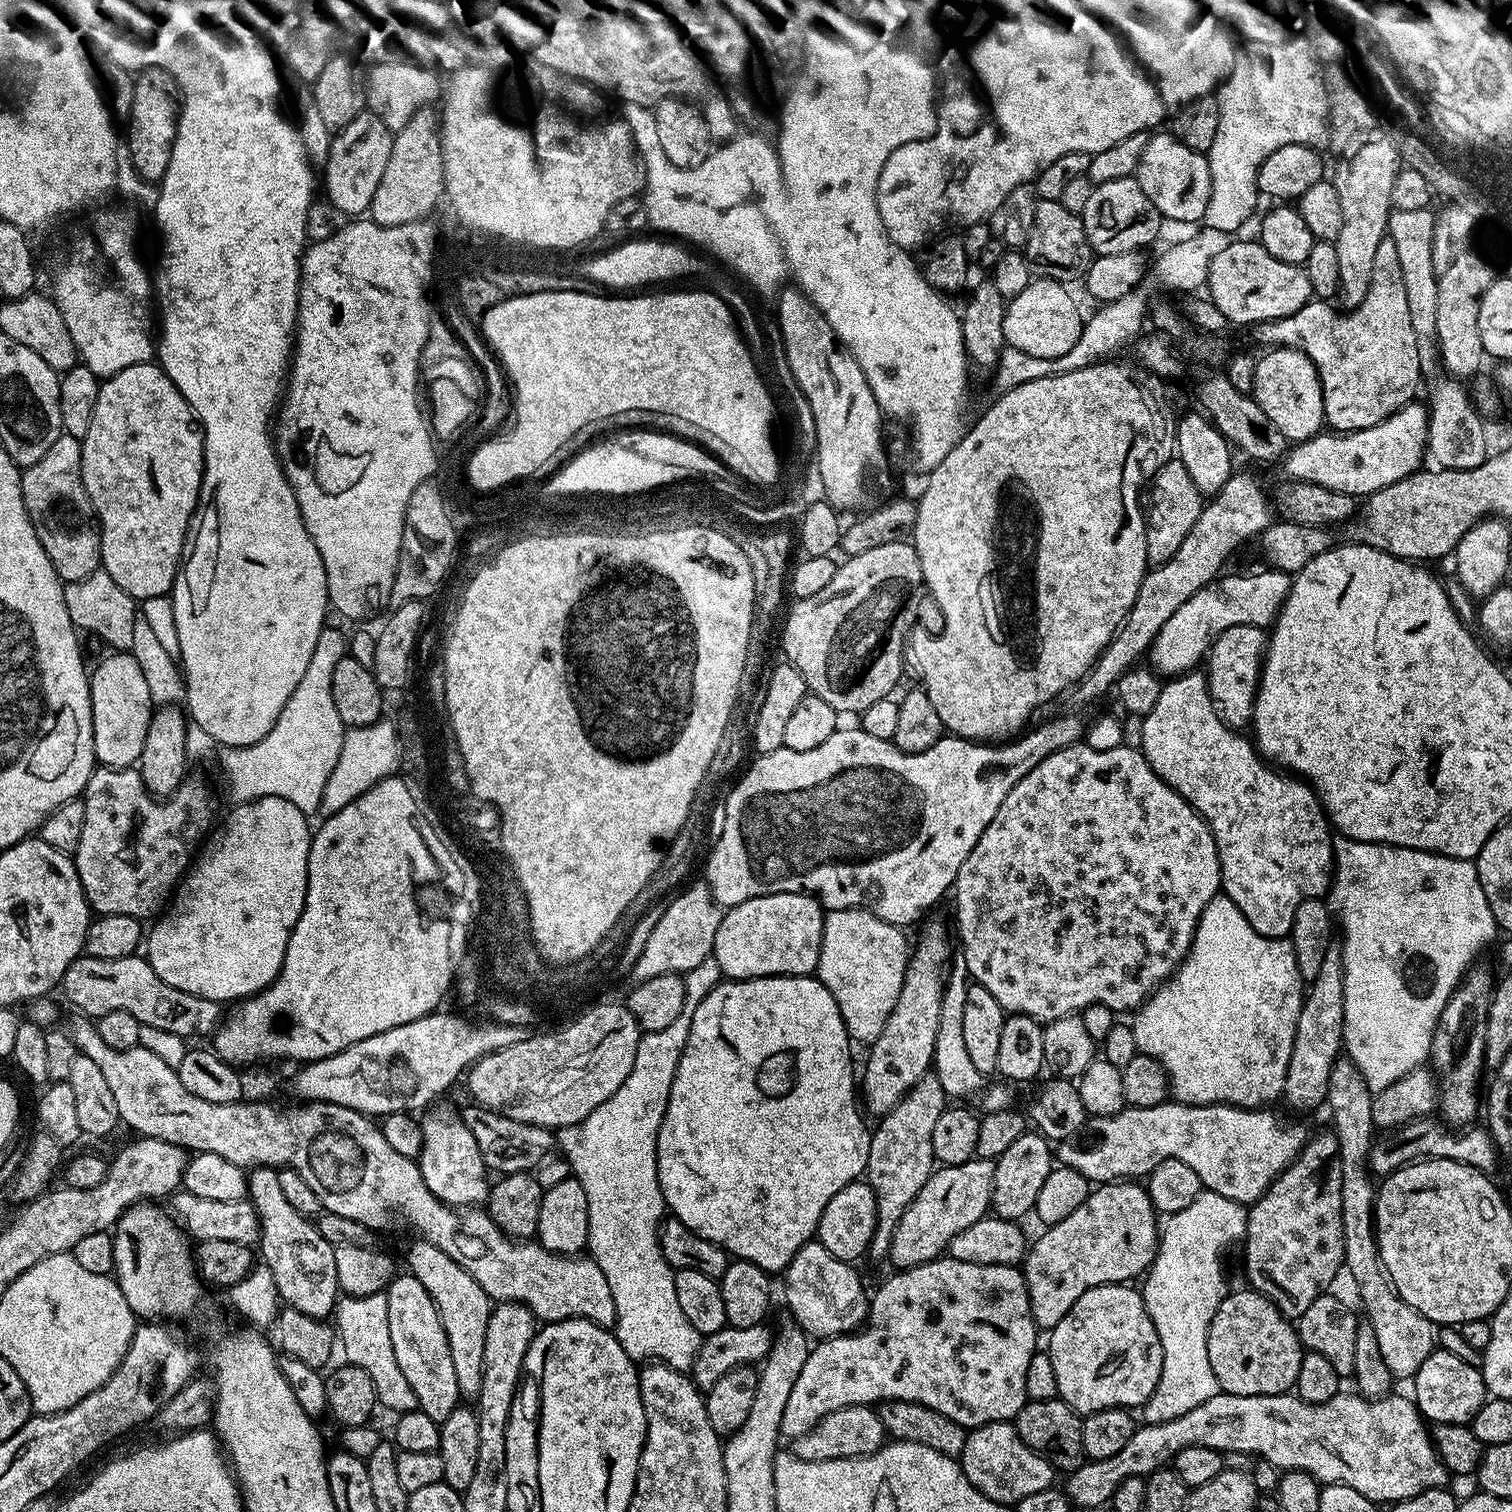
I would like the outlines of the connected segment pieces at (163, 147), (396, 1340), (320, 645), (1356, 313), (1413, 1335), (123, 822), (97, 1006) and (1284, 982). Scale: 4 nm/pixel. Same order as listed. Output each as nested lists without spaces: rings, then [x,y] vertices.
[[[150,68],[137,79],[136,101],[132,104],[130,117],[132,133],[127,133],[126,143],[128,145],[128,153],[132,156],[132,166],[145,181],[153,180],[153,182],[159,182],[163,180],[166,174],[166,166],[170,166],[170,158],[176,142],[176,131],[180,125],[181,111],[182,104],[178,99],[178,83],[170,73],[164,72],[160,68]]]
[[[411,1274],[397,1275],[387,1289],[390,1340],[399,1369],[414,1390],[417,1407],[434,1422],[444,1421],[459,1405],[460,1395],[445,1330],[427,1290]]]
[[[332,626],[323,628],[318,634],[314,655],[306,665],[306,674],[302,674],[294,694],[290,694],[286,706],[282,706],[282,714],[278,714],[278,722],[274,722],[270,734],[245,748],[219,749],[220,772],[233,801],[273,796],[294,802],[294,806],[306,814],[319,813],[322,790],[326,790],[326,781],[334,771],[338,754],[342,754],[346,729],[342,718],[338,718],[338,709],[334,707],[332,687],[334,669],[349,652],[348,640],[338,629]]]
[[[1385,238],[1382,242],[1378,242],[1378,251],[1374,254],[1374,274],[1370,274],[1370,288],[1366,290],[1366,298],[1362,298],[1362,302],[1351,310],[1341,314],[1335,307],[1332,309],[1331,303],[1315,298],[1308,301],[1302,306],[1302,310],[1294,310],[1294,314],[1290,314],[1286,318],[1278,318],[1277,320],[1264,320],[1262,323],[1255,325],[1251,329],[1252,336],[1260,344],[1265,344],[1265,349],[1273,348],[1297,348],[1299,352],[1305,352],[1310,358],[1310,362],[1316,367],[1316,373],[1320,376],[1322,406],[1324,407],[1325,425],[1333,433],[1343,434],[1345,432],[1357,432],[1358,430],[1366,430],[1370,426],[1378,426],[1378,422],[1382,422],[1390,414],[1394,414],[1403,406],[1403,404],[1413,403],[1416,387],[1422,384],[1420,375],[1420,367],[1418,366],[1418,350],[1414,342],[1414,330],[1410,326],[1410,310],[1406,307],[1406,285],[1402,282],[1402,266],[1398,266],[1398,253],[1394,250],[1394,242]]]
[[[1356,1162],[1342,1168],[1341,1196],[1343,1198],[1344,1264],[1346,1272],[1356,1279],[1360,1296],[1368,1307],[1367,1319],[1373,1324],[1382,1361],[1389,1367],[1393,1377],[1415,1377],[1416,1371],[1437,1347],[1437,1329],[1431,1320],[1401,1300],[1380,1262],[1380,1249],[1376,1247],[1374,1227],[1375,1187],[1366,1178],[1366,1168]]]
[[[100,766],[89,778],[82,799],[86,806],[86,823],[82,826],[82,838],[78,838],[74,863],[89,909],[101,916],[126,914],[137,918],[155,917],[169,903],[174,889],[193,863],[194,853],[213,827],[212,796],[207,786],[200,780],[188,778],[180,783],[171,796],[153,798],[144,789],[140,773],[135,767]]]
[[[81,954],[66,970],[63,988],[65,998],[78,1011],[85,1012],[88,1018],[99,1018],[114,1010],[126,1010],[134,1014],[140,1024],[154,1026],[154,1030],[170,1030],[170,1034],[185,1038],[211,1037],[222,1023],[221,1001],[186,994],[186,990],[178,990],[162,982],[162,978],[154,974],[147,959],[140,954],[126,958],[94,958]]]
[[[1218,894],[1205,906],[1190,950],[1184,955],[1184,960],[1180,963],[1179,968],[1139,1008],[1135,1009],[1133,1016],[1136,1017],[1131,1017],[1130,1020],[1134,1030],[1134,1042],[1143,1055],[1152,1056],[1166,1070],[1170,1096],[1173,1101],[1181,1104],[1232,1104],[1236,1108],[1268,1106],[1271,1105],[1268,1104],[1271,1100],[1279,1101],[1283,1097],[1286,1072],[1290,1066],[1290,1050],[1294,1046],[1298,1014],[1304,1005],[1305,995],[1306,981],[1300,977],[1291,939],[1258,934],[1254,930],[1254,926],[1250,926],[1250,922],[1246,922],[1246,914],[1242,914],[1242,910],[1238,910],[1238,906],[1234,906],[1234,902],[1230,902],[1228,896]]]

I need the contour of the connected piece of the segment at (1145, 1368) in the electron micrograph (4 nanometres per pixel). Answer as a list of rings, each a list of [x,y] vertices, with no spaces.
[[[1127,1283],[1099,1284],[1078,1302],[1050,1330],[1052,1336],[1046,1345],[1050,1362],[1054,1362],[1054,1378],[1058,1378],[1058,1396],[1071,1406],[1077,1414],[1089,1412],[1105,1412],[1107,1408],[1136,1410],[1152,1397],[1158,1386],[1158,1378],[1162,1374],[1162,1342],[1158,1338],[1158,1330],[1150,1318],[1144,1305],[1143,1295],[1136,1292]]]

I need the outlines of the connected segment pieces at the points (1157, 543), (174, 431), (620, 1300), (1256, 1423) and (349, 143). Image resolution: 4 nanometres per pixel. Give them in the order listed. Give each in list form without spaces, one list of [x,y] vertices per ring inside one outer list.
[[[1178,458],[1166,461],[1158,469],[1150,481],[1151,487],[1152,505],[1146,508],[1146,554],[1149,565],[1155,566],[1174,558],[1174,550],[1182,546],[1182,538],[1186,538],[1194,522],[1198,522],[1198,514],[1204,509],[1206,500]]]
[[[149,362],[147,364],[135,364],[126,370],[122,370],[118,374],[107,377],[101,383],[98,390],[98,402],[94,402],[94,418],[90,418],[90,430],[86,433],[86,438],[82,441],[82,482],[86,486],[86,490],[92,499],[92,505],[96,507],[96,519],[100,522],[100,562],[103,571],[110,574],[110,578],[114,578],[114,582],[118,582],[118,586],[122,586],[122,590],[126,590],[126,594],[130,594],[132,599],[137,602],[143,600],[156,600],[159,596],[167,597],[172,591],[172,584],[176,581],[176,574],[180,571],[182,557],[186,552],[186,541],[190,536],[190,525],[192,523],[192,515],[196,513],[196,504],[200,500],[200,487],[202,486],[202,478],[204,477],[204,434],[196,419],[192,415],[192,408],[186,402],[186,398],[182,398],[182,394],[178,394],[178,390],[174,386],[174,382],[170,382],[170,378],[161,370],[159,363]]]
[[[708,956],[698,966],[683,973],[686,986],[686,1002],[682,1002],[682,1014],[677,1020],[663,1030],[644,1032],[638,1042],[638,1050],[634,1054],[634,1066],[630,1066],[630,1074],[626,1074],[626,1082],[592,1111],[575,1129],[576,1137],[572,1144],[564,1148],[568,1160],[572,1163],[575,1179],[580,1181],[582,1190],[586,1190],[586,1206],[588,1207],[588,1242],[587,1251],[593,1260],[606,1274],[606,1282],[610,1282],[610,1294],[614,1298],[616,1318],[614,1331],[622,1350],[637,1362],[643,1356],[652,1356],[657,1361],[673,1366],[684,1366],[699,1353],[702,1337],[694,1326],[682,1314],[682,1306],[678,1306],[678,1290],[676,1289],[676,1272],[666,1262],[660,1249],[659,1231],[666,1216],[664,1195],[658,1182],[658,1130],[662,1126],[662,1118],[666,1114],[670,1086],[674,1082],[674,1074],[678,1070],[678,1062],[682,1058],[682,1050],[686,1046],[686,1038],[690,1034],[690,1026],[694,1018],[694,1010],[710,990],[721,983],[722,973],[715,956]]]
[[[1216,1391],[1214,1398],[1194,1406],[1190,1414],[1174,1418],[1161,1424],[1141,1423],[1136,1432],[1118,1454],[1101,1460],[1088,1460],[1067,1473],[1066,1491],[1068,1499],[1080,1508],[1100,1508],[1111,1501],[1116,1487],[1126,1478],[1139,1476],[1147,1478],[1171,1465],[1178,1450],[1186,1446],[1206,1446],[1222,1453],[1253,1452],[1253,1457],[1268,1461],[1277,1470],[1297,1469],[1308,1472],[1321,1485],[1345,1484],[1358,1494],[1384,1506],[1389,1502],[1408,1500],[1428,1488],[1439,1488],[1445,1483],[1446,1469],[1433,1443],[1433,1433],[1411,1399],[1403,1400],[1395,1394],[1381,1396],[1380,1399],[1364,1399],[1363,1396],[1337,1394],[1324,1404],[1305,1404],[1299,1395],[1279,1396],[1239,1396],[1229,1392]]]
[[[365,110],[354,122],[331,137],[328,158],[322,169],[322,188],[328,191],[325,192],[326,199],[334,202],[334,206],[338,206],[345,217],[356,218],[371,209],[374,190],[378,190],[378,182],[382,182],[386,162],[390,162],[393,135],[393,129],[388,128],[380,116]]]

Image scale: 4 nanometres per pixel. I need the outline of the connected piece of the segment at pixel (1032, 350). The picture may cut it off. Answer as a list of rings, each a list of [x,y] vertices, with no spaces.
[[[1036,276],[1022,293],[1011,297],[1002,324],[1005,345],[1034,358],[1057,360],[1066,354],[1069,347],[1080,339],[1084,325],[1084,314],[1081,314],[1077,302],[1071,299],[1067,288],[1059,280]]]

